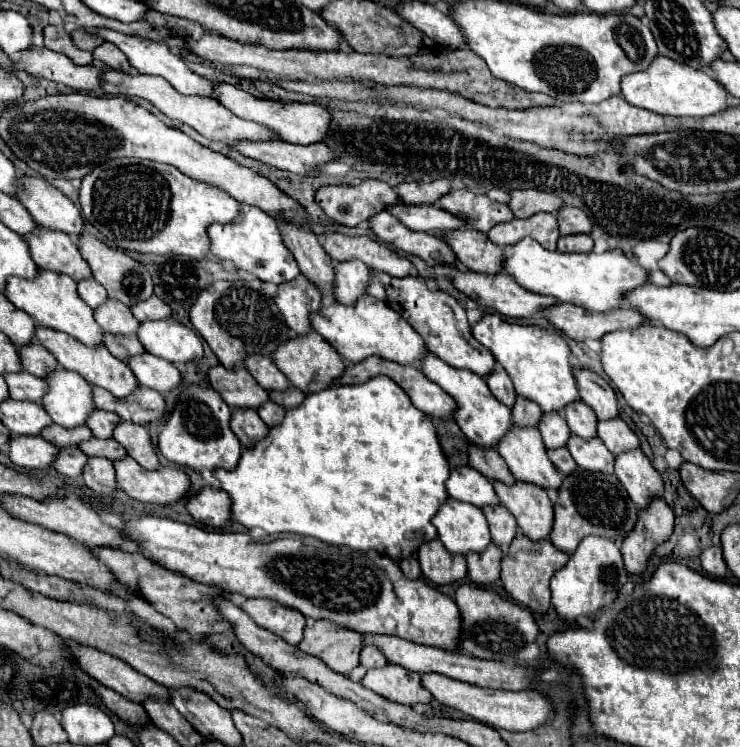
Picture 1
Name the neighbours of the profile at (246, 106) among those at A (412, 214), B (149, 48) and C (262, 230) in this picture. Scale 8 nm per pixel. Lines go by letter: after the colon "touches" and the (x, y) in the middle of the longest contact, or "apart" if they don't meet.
A: apart
B: touches (215, 91)
C: apart

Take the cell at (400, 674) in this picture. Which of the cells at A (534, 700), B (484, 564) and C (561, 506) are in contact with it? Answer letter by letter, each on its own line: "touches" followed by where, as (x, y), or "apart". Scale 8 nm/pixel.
A: touches (425, 687)
B: apart
C: apart

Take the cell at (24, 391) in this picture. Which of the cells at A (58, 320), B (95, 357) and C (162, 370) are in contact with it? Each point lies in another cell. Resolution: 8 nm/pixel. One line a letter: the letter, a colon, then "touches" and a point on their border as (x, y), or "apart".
A: apart
B: apart
C: apart

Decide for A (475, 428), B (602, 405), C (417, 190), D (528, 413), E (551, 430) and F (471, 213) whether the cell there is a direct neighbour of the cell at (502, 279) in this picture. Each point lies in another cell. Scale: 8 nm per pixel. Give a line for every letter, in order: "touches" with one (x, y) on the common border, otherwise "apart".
A: apart
B: apart
C: apart
D: apart
E: apart
F: apart

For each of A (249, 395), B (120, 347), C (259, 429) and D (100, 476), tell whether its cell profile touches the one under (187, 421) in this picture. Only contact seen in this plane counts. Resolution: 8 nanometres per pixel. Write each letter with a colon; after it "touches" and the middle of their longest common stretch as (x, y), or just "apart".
A: touches (220, 396)
B: apart
C: touches (233, 430)
D: apart

